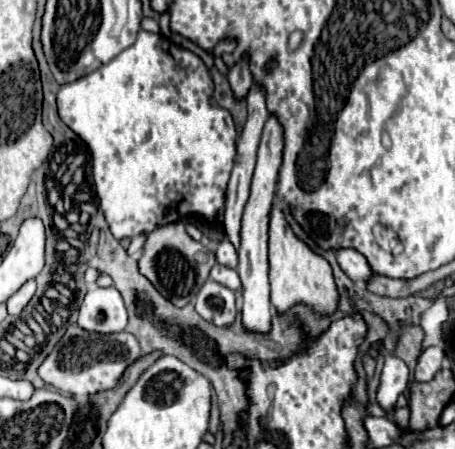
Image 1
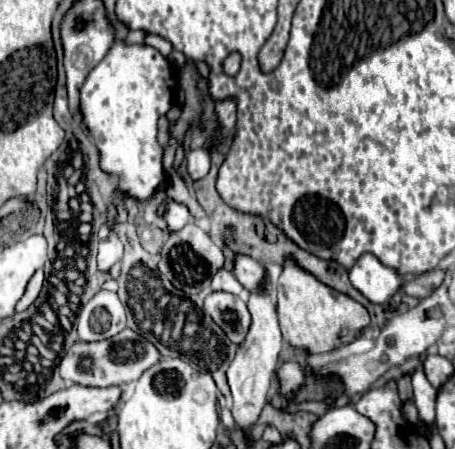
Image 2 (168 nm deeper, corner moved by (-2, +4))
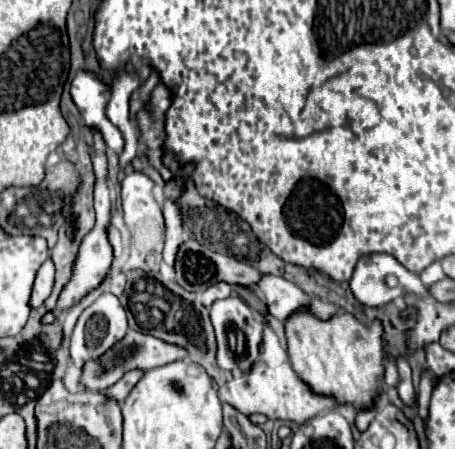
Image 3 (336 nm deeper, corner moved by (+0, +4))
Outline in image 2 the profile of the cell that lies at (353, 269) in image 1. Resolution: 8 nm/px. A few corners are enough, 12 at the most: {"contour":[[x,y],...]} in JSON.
{"contour":[[364,253],[350,283],[372,303],[386,303],[404,277]]}

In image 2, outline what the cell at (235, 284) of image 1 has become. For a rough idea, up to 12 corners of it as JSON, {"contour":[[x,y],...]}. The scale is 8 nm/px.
{"contour":[[220,269],[212,291],[240,295],[244,287],[230,271]]}

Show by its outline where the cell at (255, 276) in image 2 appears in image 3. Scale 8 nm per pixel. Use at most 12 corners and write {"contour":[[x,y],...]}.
{"contour":[[264,273],[256,289],[268,313],[286,321],[300,307],[320,319],[338,313],[334,305],[308,297],[284,277]]}

